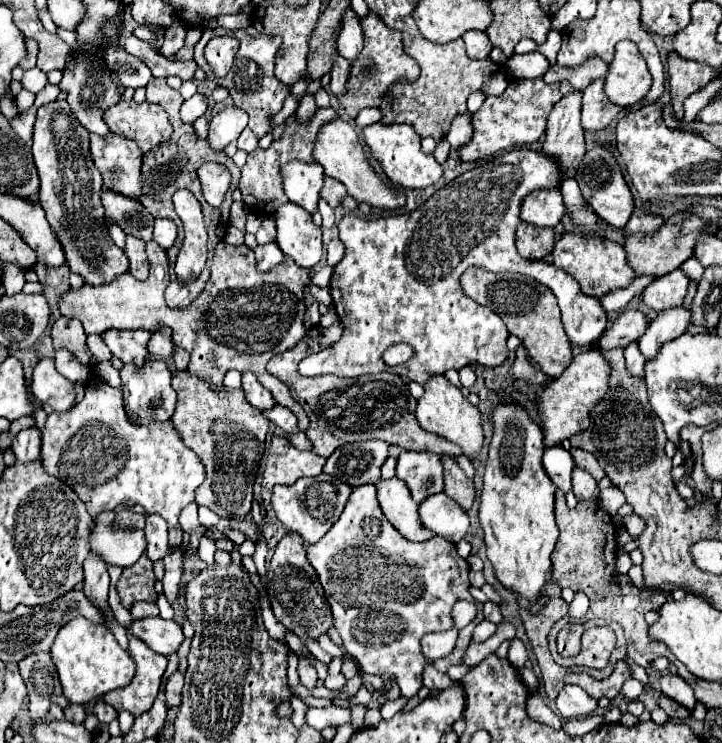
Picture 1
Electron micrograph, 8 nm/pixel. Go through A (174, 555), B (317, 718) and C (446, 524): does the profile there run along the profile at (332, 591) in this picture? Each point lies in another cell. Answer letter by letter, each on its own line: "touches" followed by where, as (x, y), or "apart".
A: apart
B: apart
C: touches (445, 538)

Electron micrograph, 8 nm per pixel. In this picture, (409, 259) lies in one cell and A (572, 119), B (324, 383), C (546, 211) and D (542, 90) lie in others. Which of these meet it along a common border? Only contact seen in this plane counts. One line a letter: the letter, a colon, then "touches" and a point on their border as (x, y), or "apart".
A: touches (558, 161)
B: touches (336, 374)
C: touches (527, 194)
D: touches (505, 151)

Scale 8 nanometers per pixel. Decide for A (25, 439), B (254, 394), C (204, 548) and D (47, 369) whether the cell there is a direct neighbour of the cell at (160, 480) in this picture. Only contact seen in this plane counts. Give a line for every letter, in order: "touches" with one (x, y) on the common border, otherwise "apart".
A: touches (40, 444)
B: apart
C: apart
D: touches (63, 412)

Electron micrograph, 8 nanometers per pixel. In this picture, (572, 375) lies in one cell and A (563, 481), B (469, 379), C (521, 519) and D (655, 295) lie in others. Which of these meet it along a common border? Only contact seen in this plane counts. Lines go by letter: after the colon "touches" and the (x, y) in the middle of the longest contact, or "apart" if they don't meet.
A: touches (554, 444)
B: apart
C: touches (543, 432)
D: apart

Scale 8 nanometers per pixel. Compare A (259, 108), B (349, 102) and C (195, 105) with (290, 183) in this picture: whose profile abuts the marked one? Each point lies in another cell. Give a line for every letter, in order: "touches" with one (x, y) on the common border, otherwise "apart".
A: apart
B: apart
C: apart

